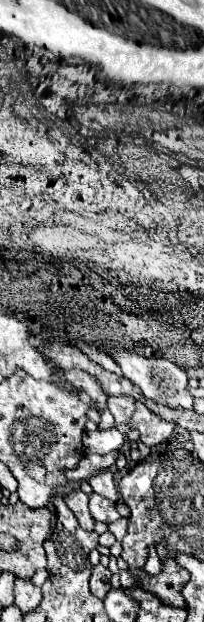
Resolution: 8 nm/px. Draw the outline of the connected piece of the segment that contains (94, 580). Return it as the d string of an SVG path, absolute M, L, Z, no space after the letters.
M101 563L93 567L93 575L91 575L91 593L99 599L105 599L107 591L111 589L111 583L109 583L109 577L111 577L111 571L107 567L103 567Z

